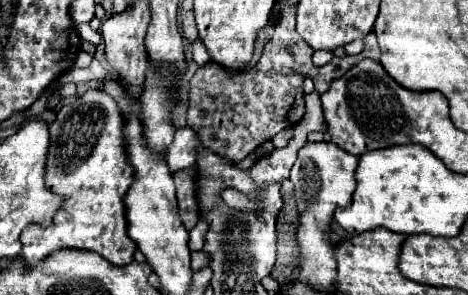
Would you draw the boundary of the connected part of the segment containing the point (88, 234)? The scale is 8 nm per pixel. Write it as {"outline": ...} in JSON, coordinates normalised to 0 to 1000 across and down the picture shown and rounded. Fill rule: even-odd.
{"outline":[[[212,298],[186,305],[177,325],[156,339],[152,353],[135,353],[122,380],[122,407],[109,420],[109,508],[100,536],[100,631],[122,658],[139,664],[135,698],[113,732],[109,766],[66,759],[49,780],[45,820],[45,875],[71,902],[75,888],[92,881],[100,861],[130,847],[130,841],[182,841],[220,861],[233,888],[250,902],[267,902],[284,881],[284,854],[293,834],[271,800],[271,705],[263,671],[280,624],[288,617],[288,576],[271,542],[271,475],[267,475],[267,400],[254,373],[250,346]]]}

